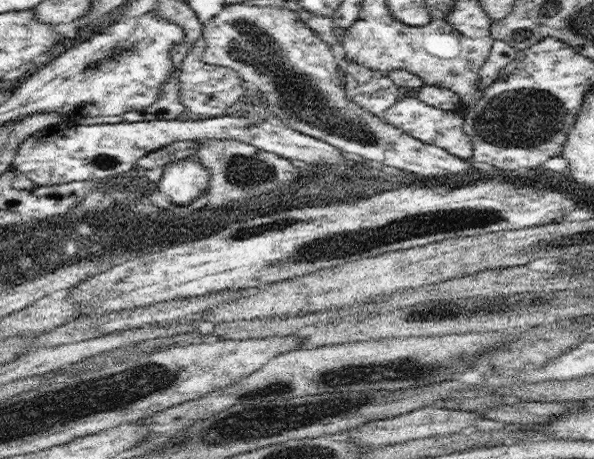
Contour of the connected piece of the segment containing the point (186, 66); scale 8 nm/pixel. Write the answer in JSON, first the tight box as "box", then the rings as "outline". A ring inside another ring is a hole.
{"box":[179,36,246,120],"outline":[[[200,36],[190,46],[181,65],[181,72],[179,73],[181,79],[180,99],[186,106],[187,118],[203,120],[220,116],[225,109],[228,109],[234,103],[243,102],[245,99],[246,91],[241,84],[243,80],[237,71],[221,65],[206,63],[202,59],[202,53],[204,53],[206,46],[206,40],[203,36]]]}

